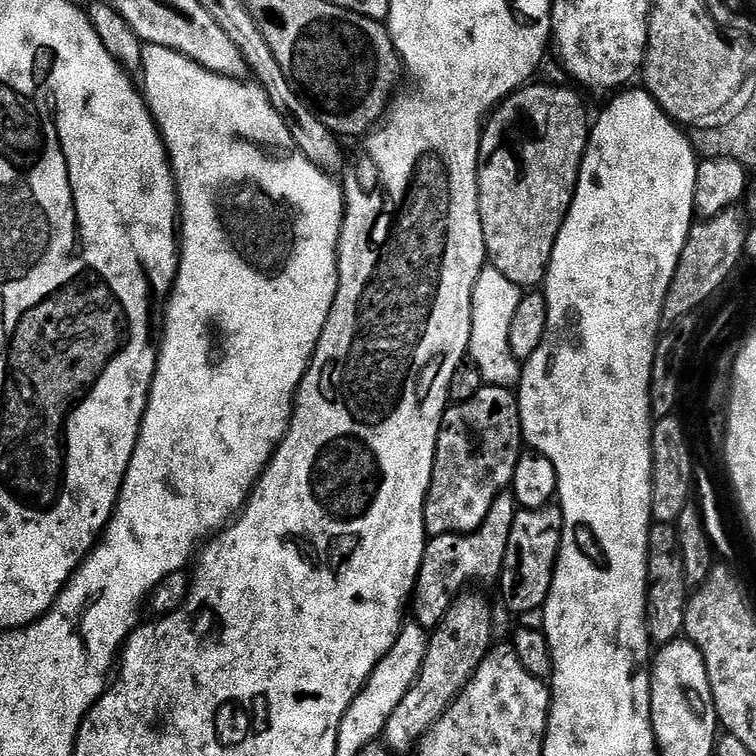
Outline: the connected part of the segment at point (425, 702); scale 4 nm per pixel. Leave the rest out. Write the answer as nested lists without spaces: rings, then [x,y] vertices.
[[[465,590],[453,600],[452,605],[446,610],[442,622],[429,635],[428,649],[426,650],[426,658],[422,662],[422,670],[406,694],[406,698],[402,698],[398,710],[394,710],[394,714],[390,714],[382,740],[393,753],[408,752],[411,748],[413,751],[419,745],[420,739],[444,717],[448,707],[455,702],[460,691],[468,685],[470,678],[478,670],[482,661],[487,658],[493,647],[492,608],[488,605],[486,597],[479,596],[478,593],[472,591],[476,590]]]

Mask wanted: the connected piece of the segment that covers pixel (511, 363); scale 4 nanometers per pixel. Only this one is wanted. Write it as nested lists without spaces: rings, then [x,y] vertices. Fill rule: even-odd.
[[[485,266],[478,274],[478,282],[472,295],[472,333],[468,351],[470,360],[476,363],[477,370],[485,376],[488,384],[512,386],[519,381],[521,365],[511,350],[508,331],[521,296],[520,285],[510,282],[510,278],[502,274],[502,270]]]

